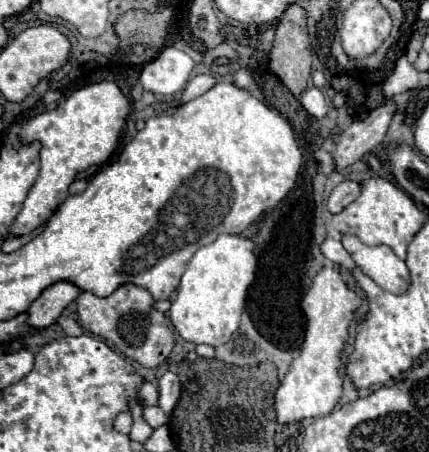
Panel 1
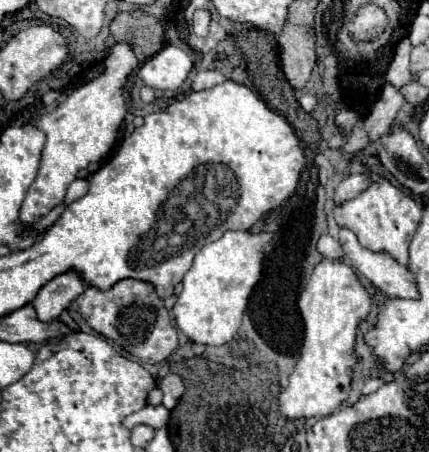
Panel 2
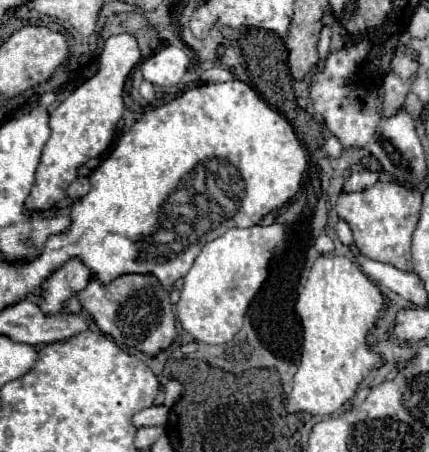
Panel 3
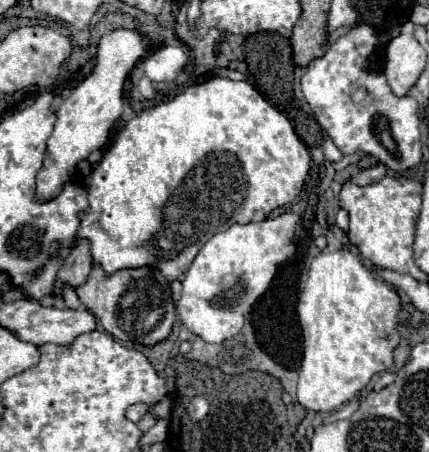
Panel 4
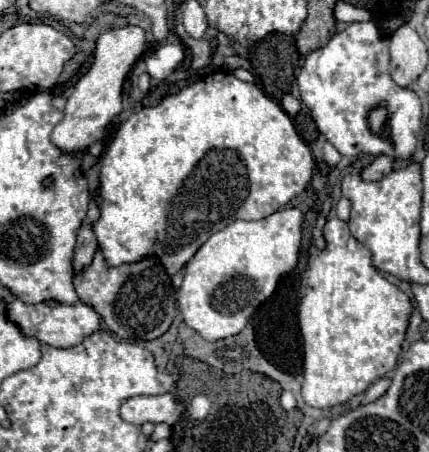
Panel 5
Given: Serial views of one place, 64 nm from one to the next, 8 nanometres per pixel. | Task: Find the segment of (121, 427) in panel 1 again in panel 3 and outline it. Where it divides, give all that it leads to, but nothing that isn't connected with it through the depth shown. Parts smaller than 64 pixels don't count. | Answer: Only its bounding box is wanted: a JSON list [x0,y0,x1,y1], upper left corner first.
[132,406,168,428]

